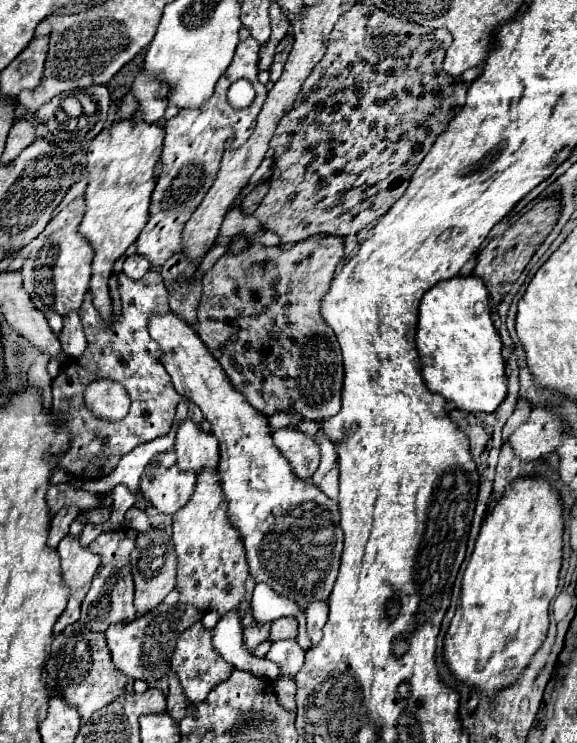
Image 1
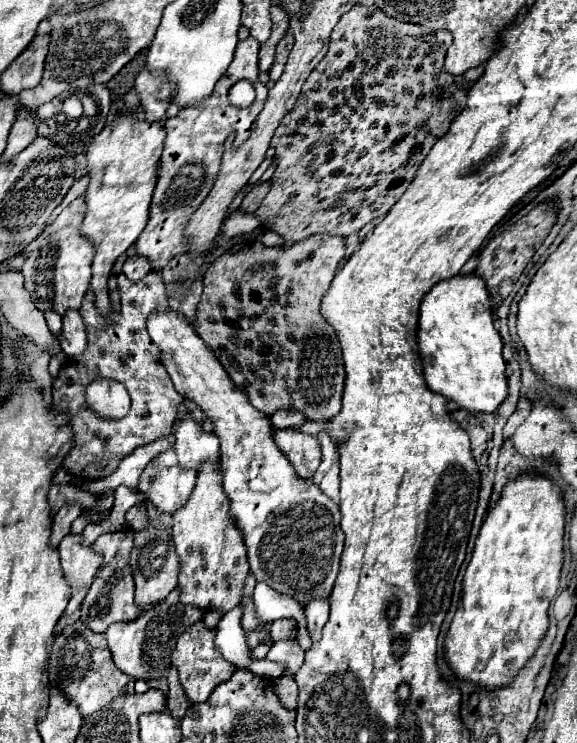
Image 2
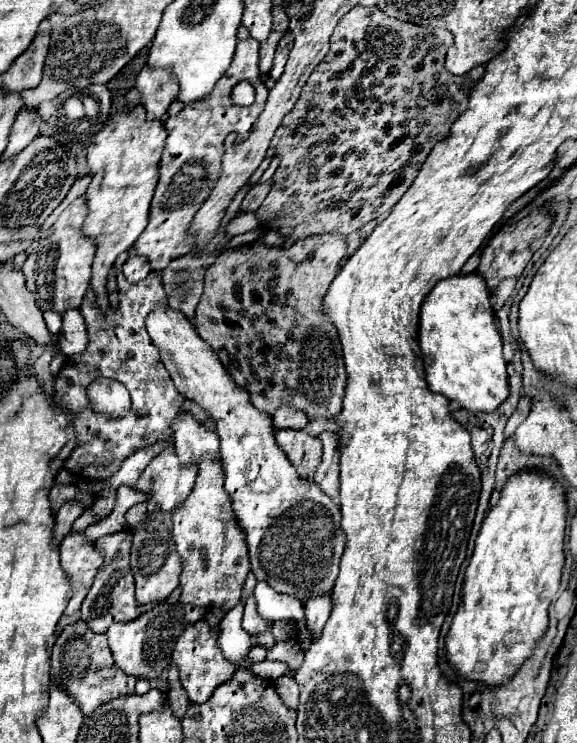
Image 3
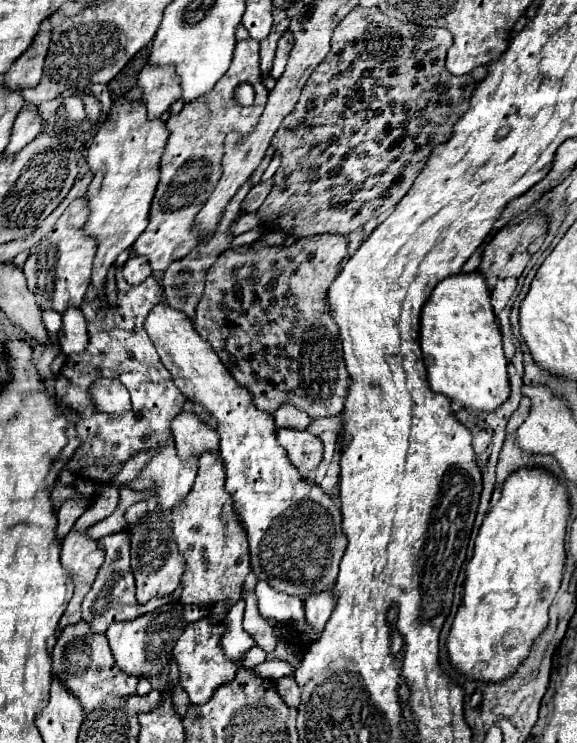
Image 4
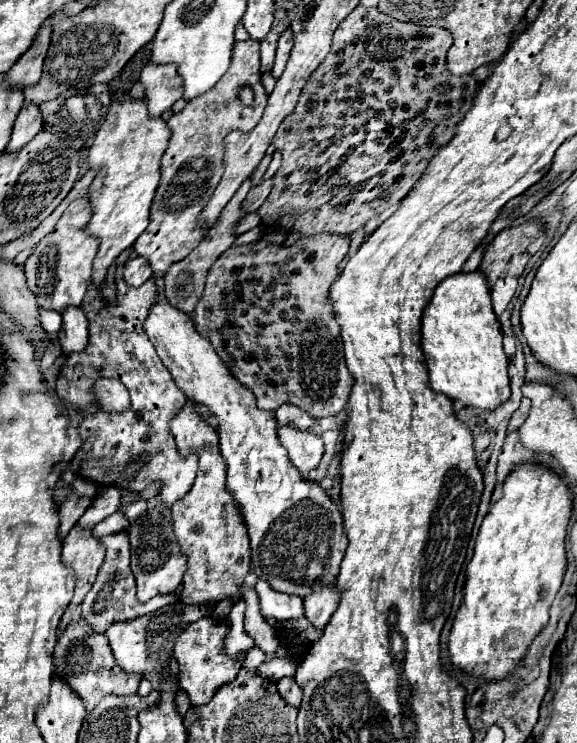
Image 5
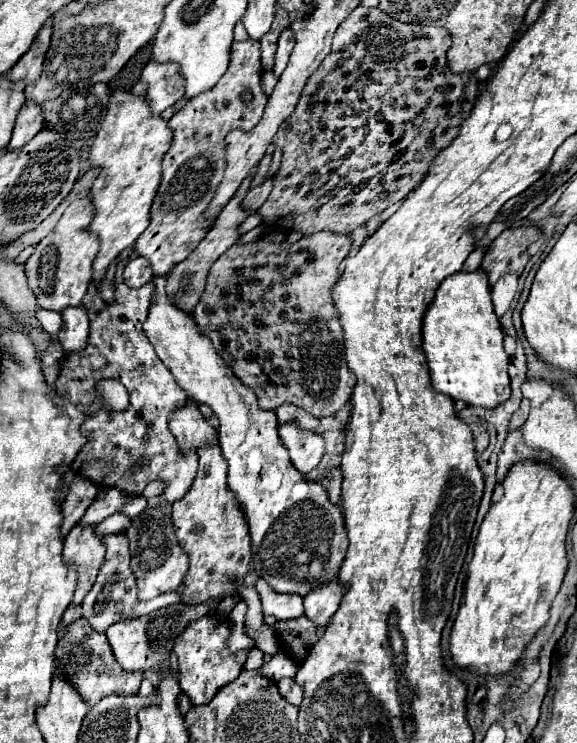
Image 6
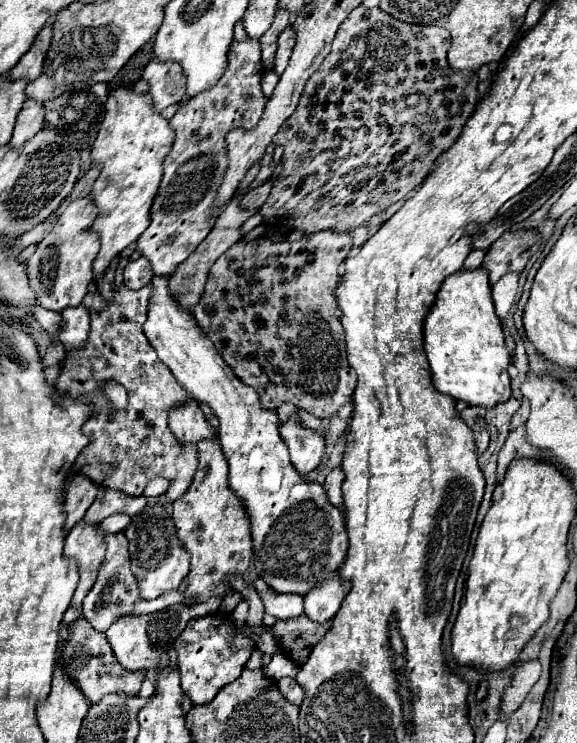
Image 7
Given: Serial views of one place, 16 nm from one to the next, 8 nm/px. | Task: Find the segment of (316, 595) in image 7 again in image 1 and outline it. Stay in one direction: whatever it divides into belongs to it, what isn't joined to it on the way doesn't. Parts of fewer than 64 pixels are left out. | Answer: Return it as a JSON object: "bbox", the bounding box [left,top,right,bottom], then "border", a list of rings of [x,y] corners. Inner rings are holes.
{"bbox":[306,602,328,644],"border":[[[314,602],[308,606],[306,614],[306,634],[312,644],[318,644],[322,640],[322,628],[328,618],[328,604],[326,602]]]}

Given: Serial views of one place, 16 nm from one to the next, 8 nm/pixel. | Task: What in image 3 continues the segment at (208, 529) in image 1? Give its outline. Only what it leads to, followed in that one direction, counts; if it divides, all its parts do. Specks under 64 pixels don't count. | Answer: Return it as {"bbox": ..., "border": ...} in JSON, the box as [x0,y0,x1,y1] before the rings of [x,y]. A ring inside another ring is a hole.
{"bbox":[172,460,250,612],"border":[[[202,460],[192,494],[180,508],[176,508],[176,512],[172,512],[172,534],[184,564],[180,574],[180,602],[198,608],[222,608],[222,612],[228,612],[242,600],[250,564],[244,534],[232,516],[230,500],[222,484],[224,474],[220,460]]]}

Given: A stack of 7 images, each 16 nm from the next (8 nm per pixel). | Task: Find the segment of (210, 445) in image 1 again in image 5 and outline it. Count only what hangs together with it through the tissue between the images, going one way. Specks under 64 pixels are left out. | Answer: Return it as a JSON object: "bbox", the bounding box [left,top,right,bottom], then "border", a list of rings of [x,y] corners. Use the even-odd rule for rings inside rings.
{"bbox":[170,406,218,456],"border":[[[190,406],[182,408],[170,422],[180,456],[200,454],[204,448],[218,448],[216,430],[210,428]]]}

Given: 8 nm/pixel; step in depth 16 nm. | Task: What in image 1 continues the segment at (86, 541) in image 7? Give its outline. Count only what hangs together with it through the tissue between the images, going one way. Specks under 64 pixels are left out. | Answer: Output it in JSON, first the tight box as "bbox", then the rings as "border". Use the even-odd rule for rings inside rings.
{"bbox":[54,538,100,636],"border":[[[64,538],[56,548],[60,560],[62,560],[62,580],[70,590],[68,606],[60,614],[60,618],[54,624],[54,636],[62,632],[64,626],[72,624],[80,616],[80,604],[90,588],[92,576],[100,564],[100,556],[92,554],[88,548],[80,548],[78,538]]]}

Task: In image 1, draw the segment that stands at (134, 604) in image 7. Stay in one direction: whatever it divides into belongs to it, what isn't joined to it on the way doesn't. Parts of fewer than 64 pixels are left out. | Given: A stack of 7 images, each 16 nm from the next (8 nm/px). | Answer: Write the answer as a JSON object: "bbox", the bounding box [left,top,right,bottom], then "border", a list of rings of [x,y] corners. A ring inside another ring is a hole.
{"bbox":[80,528,138,632],"border":[[[120,528],[120,530],[112,530],[112,532],[102,532],[90,544],[90,550],[100,554],[102,562],[100,562],[100,568],[96,570],[96,576],[92,578],[92,586],[82,602],[80,622],[86,628],[90,628],[92,632],[106,632],[110,624],[132,622],[136,618],[136,610],[132,604],[134,582],[132,582],[132,574],[126,572],[126,570],[130,570],[130,554],[132,554],[132,548],[136,546],[136,536],[138,536],[138,532],[134,528]]]}

